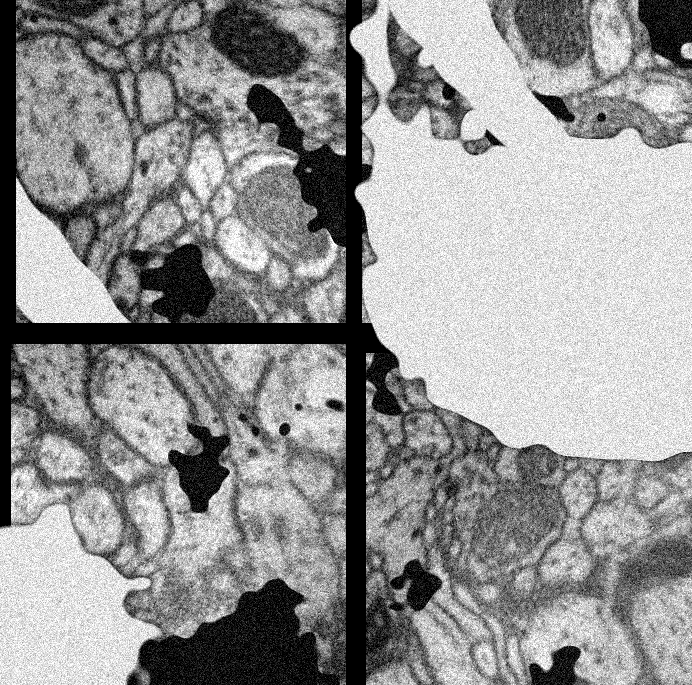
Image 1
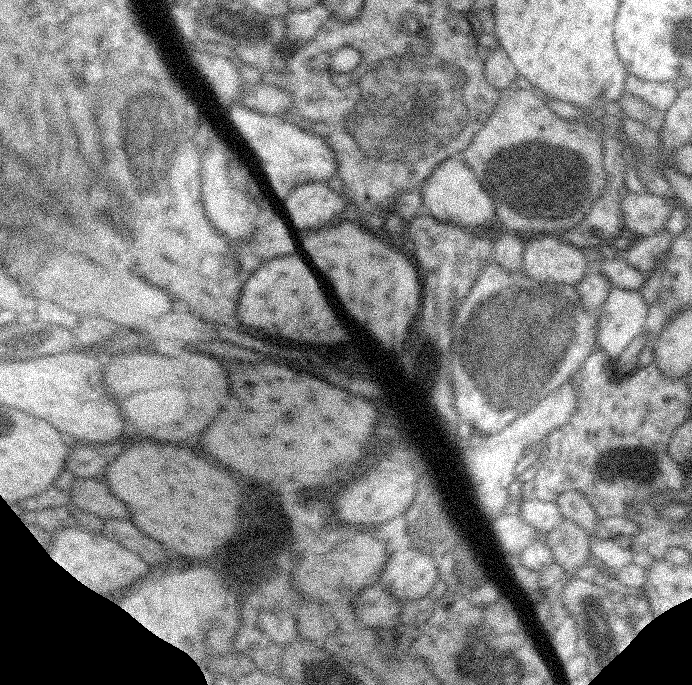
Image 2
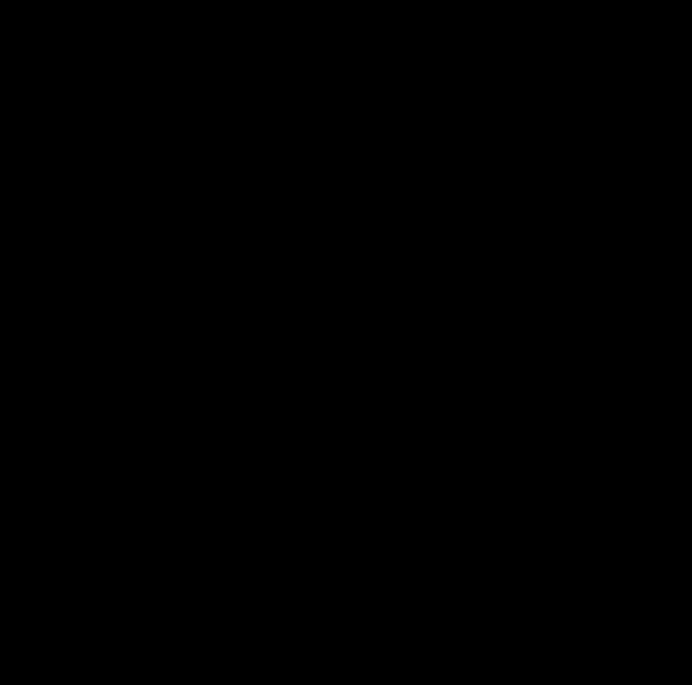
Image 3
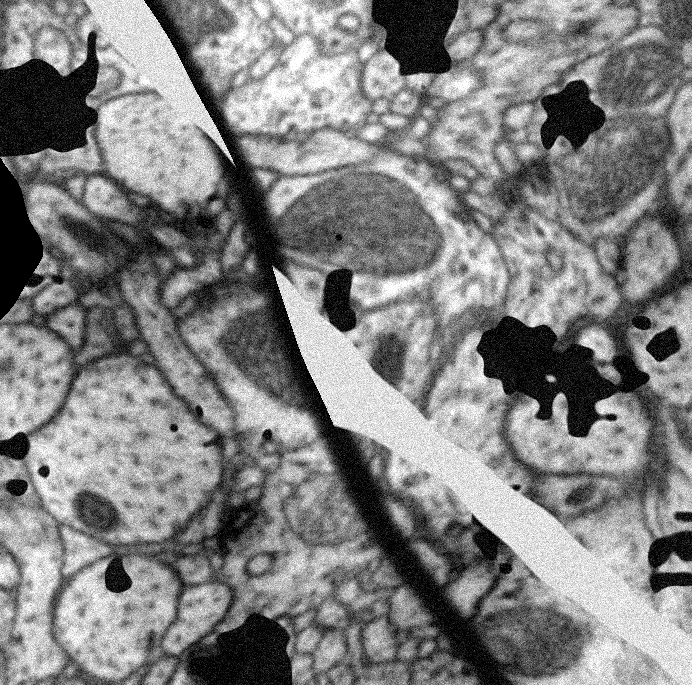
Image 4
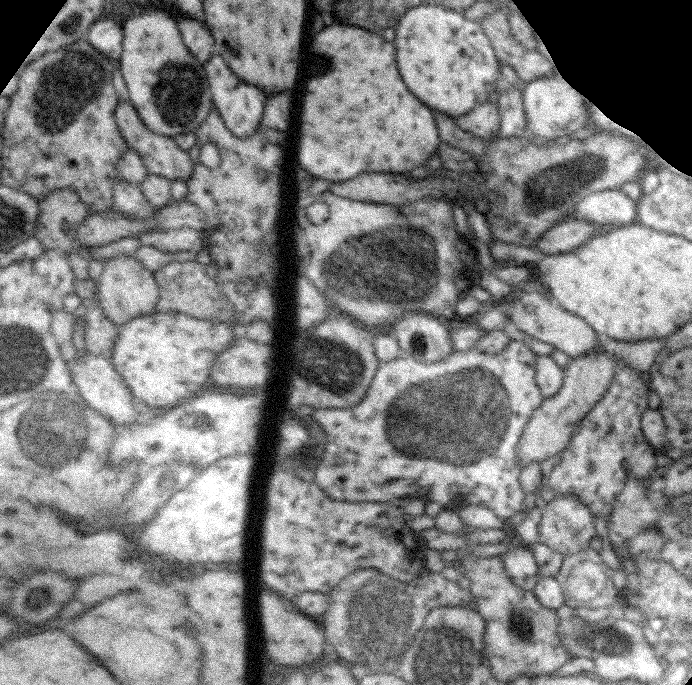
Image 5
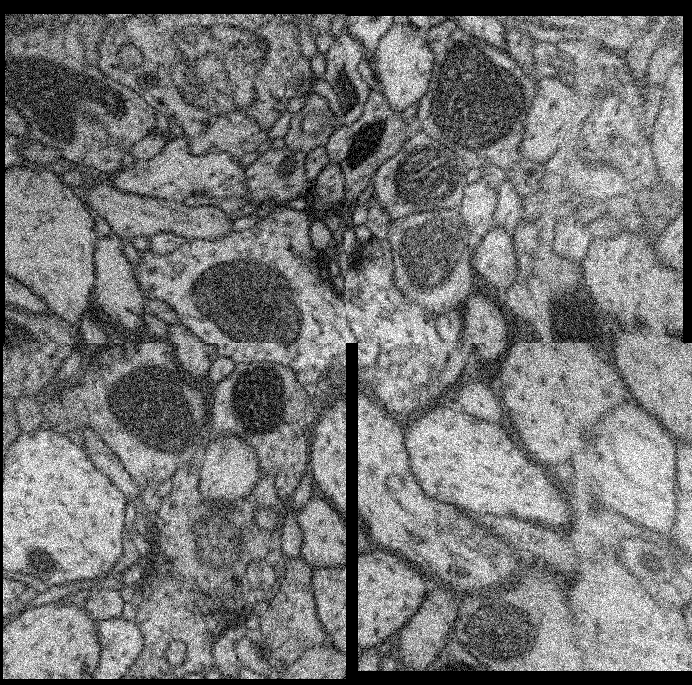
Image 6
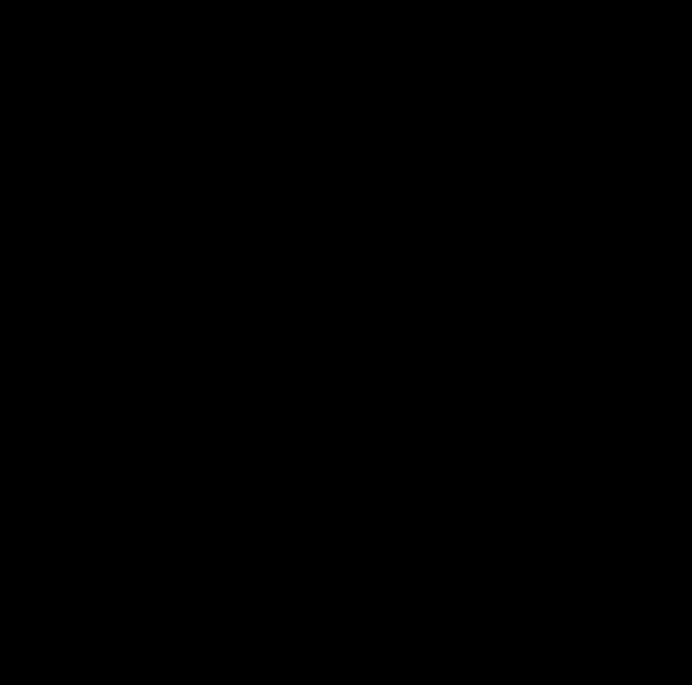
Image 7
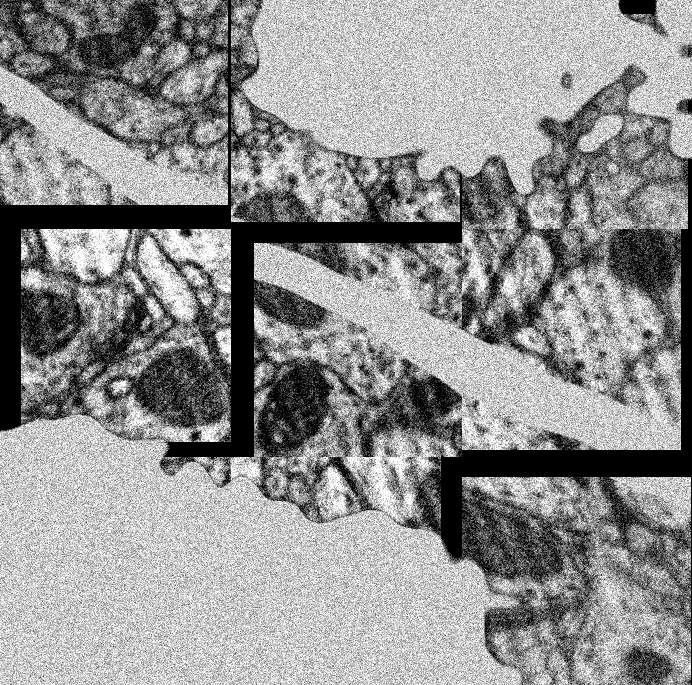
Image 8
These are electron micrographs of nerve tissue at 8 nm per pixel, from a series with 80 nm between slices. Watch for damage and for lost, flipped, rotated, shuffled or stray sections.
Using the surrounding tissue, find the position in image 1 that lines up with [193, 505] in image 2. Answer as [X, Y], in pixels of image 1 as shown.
[681, 628]

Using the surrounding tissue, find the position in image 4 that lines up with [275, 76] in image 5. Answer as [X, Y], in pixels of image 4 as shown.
[152, 588]

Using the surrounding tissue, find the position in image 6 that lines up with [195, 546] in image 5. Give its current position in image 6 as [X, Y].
[518, 474]

